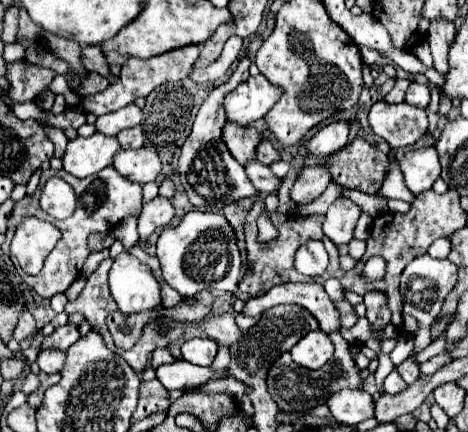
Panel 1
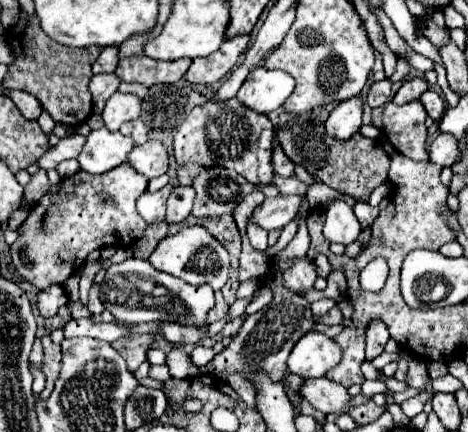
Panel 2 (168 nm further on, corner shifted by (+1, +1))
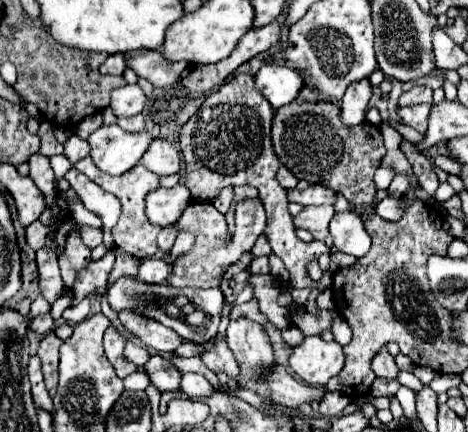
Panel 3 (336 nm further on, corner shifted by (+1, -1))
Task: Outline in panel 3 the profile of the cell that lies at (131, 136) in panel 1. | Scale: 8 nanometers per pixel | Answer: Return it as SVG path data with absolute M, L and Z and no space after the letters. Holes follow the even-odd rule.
M139 114L139 116L133 116L133 118L119 118L117 124L119 124L123 130L127 130L127 132L145 130L145 120L143 120L141 114Z

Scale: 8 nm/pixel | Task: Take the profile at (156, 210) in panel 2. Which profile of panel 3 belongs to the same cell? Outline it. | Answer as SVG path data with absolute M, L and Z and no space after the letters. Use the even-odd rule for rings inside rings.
M177 184L173 188L157 188L151 190L145 198L145 214L151 224L163 228L179 220L189 202L191 194L183 184Z

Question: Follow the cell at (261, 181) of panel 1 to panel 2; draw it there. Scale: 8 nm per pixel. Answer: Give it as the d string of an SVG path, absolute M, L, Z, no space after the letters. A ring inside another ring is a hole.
M295 176L293 178L279 178L279 192L281 194L295 194L295 196L305 196L307 194L307 186L303 182L299 182Z

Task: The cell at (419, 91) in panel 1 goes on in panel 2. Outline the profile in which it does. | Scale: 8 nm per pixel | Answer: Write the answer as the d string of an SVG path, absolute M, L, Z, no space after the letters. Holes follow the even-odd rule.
M433 90L425 92L419 100L421 100L421 104L425 106L427 114L433 118L433 122L439 124L441 118L443 118L443 114L445 114L445 100L443 100L437 92L433 92Z

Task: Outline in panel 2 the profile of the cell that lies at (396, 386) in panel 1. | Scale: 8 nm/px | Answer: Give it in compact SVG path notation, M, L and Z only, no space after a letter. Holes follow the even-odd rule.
M365 380L361 385L361 393L369 397L375 394L385 393L386 390L385 383L379 380Z

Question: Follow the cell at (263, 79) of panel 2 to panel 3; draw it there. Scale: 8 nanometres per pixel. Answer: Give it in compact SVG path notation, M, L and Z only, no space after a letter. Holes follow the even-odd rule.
M267 64L255 74L255 88L269 100L273 108L281 108L295 100L303 88L303 78L289 66Z

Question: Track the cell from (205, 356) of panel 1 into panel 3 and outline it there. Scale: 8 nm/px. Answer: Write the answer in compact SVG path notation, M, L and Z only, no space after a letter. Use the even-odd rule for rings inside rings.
M127 342L125 356L127 356L131 362L135 362L137 366L145 366L145 364L149 362L149 358L151 358L151 354L147 352L147 348L137 346L137 344L133 344L133 342Z

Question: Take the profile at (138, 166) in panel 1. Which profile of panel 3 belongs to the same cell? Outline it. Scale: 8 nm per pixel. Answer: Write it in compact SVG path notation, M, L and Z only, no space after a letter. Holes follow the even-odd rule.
M155 138L147 148L147 152L143 154L141 164L147 166L157 176L177 174L181 168L181 158L171 142L167 142L165 138Z

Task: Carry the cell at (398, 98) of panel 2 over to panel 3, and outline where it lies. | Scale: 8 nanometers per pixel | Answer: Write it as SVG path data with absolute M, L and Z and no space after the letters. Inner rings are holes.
M413 86L411 90L403 92L399 98L399 106L409 106L409 104L421 104L421 102L433 102L431 100L433 90L429 86Z

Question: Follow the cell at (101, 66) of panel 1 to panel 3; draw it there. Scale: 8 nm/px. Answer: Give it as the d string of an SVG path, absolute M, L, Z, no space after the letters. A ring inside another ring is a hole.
M111 54L103 64L101 64L101 74L123 74L125 70L125 58L123 54Z

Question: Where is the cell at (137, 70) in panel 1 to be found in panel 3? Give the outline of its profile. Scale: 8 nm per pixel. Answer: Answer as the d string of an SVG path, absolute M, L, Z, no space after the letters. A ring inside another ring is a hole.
M133 50L125 54L127 66L139 76L149 80L153 86L171 86L179 80L179 74L187 62L167 62L159 50Z

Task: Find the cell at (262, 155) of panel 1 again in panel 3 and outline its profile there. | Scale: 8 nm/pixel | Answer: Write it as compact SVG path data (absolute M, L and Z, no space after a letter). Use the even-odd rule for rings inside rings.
M281 166L279 168L279 172L277 172L277 180L279 180L279 184L285 188L285 190L289 190L289 188L295 188L297 186L297 178L285 168L285 166Z

